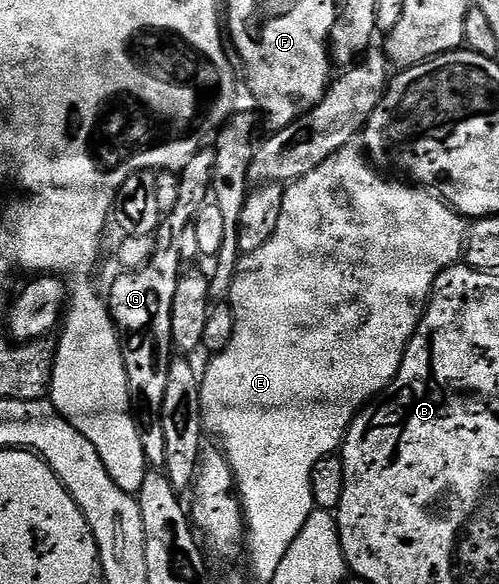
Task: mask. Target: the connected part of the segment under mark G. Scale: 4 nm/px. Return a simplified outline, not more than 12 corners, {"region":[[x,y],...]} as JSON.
{"region":[[213,150],[180,168],[152,257],[108,294],[146,462],[165,468],[178,232],[207,202]]}

